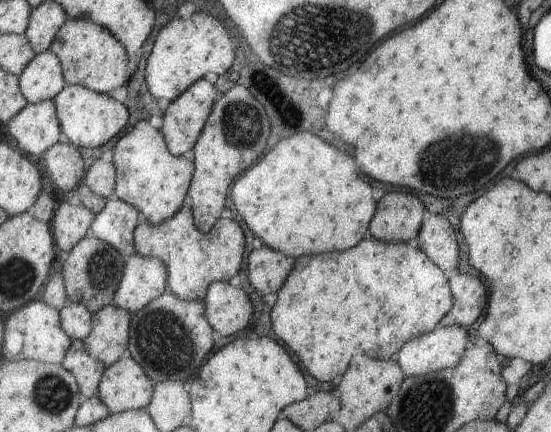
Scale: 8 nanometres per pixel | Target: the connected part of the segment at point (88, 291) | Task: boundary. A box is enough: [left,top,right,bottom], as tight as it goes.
[61,234,124,314]

